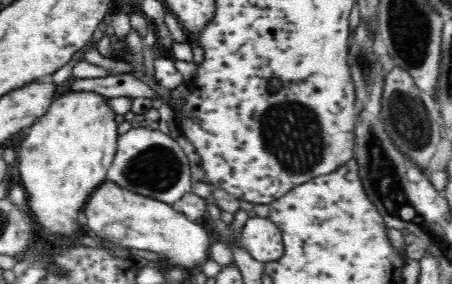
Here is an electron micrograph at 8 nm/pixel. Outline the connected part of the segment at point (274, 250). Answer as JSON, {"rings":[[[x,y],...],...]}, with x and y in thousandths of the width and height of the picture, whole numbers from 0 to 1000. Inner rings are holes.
{"rings":[[[551,768],[533,863],[577,926],[604,926],[626,905],[626,831],[622,810],[595,768]]]}

